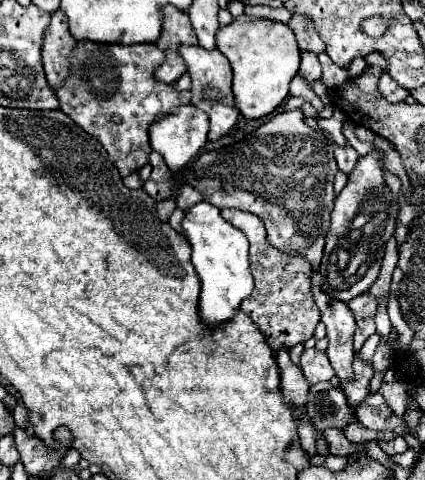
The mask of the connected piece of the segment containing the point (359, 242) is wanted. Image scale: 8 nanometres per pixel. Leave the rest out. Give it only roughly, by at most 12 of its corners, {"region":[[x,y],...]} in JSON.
{"region":[[360,157],[334,199],[320,265],[348,303],[378,279],[398,203]]}

